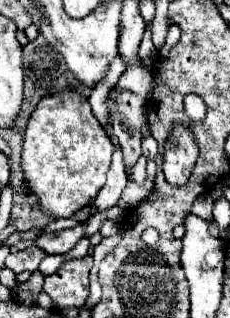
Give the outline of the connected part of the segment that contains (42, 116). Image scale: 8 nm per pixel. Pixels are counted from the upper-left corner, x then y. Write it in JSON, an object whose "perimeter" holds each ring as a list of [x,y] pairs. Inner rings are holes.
{"perimeter":[[[58,91],[44,97],[32,111],[22,143],[22,171],[40,199],[42,213],[72,217],[86,203],[94,201],[110,167],[114,147],[92,115],[90,103],[78,91]]]}

